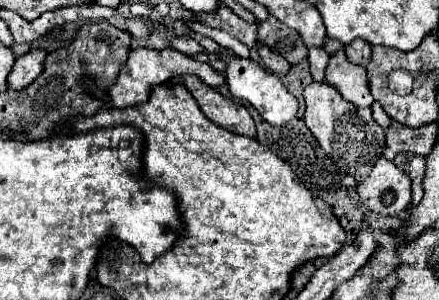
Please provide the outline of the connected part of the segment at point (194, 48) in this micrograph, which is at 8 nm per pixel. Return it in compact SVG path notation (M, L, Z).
M178 37L172 41L172 47L184 55L190 55L190 57L196 57L198 53L202 53L202 45L196 41L196 39L190 39L190 37Z

